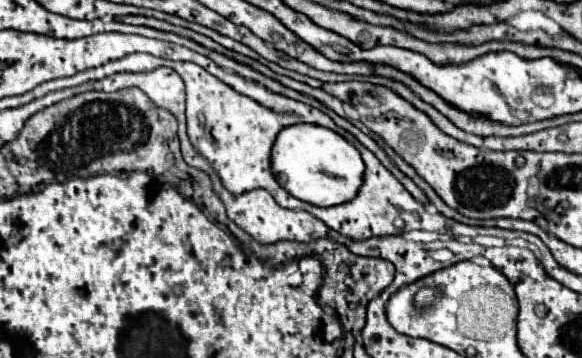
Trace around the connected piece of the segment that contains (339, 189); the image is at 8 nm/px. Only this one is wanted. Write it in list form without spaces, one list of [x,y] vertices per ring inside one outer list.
[[[301,123],[285,127],[277,135],[271,151],[271,171],[275,177],[279,175],[281,187],[285,187],[293,197],[317,207],[333,207],[353,201],[359,195],[365,163],[361,153],[339,133],[319,125]]]

